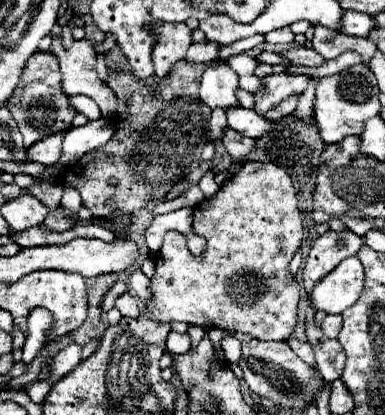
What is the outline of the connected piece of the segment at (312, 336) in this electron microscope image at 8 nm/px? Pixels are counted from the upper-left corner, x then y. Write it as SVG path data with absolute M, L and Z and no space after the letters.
M308 307L306 311L306 337L308 343L314 349L314 357L316 357L316 365L322 373L322 377L332 383L342 375L342 369L345 367L346 355L344 349L340 347L340 343L336 339L328 339L324 337L324 333L320 331L320 327L314 325L314 309Z

